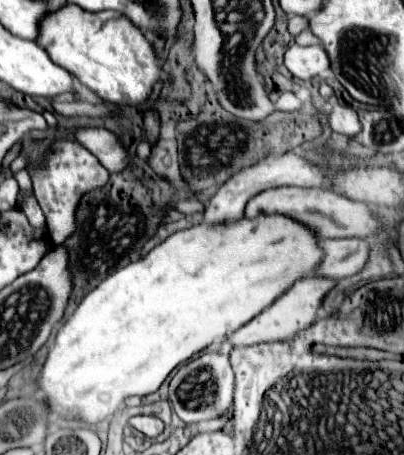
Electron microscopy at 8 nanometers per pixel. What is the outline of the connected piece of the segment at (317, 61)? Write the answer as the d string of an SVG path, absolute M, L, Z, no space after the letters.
M293 44L285 52L285 66L293 76L309 80L329 70L329 56L323 46Z

